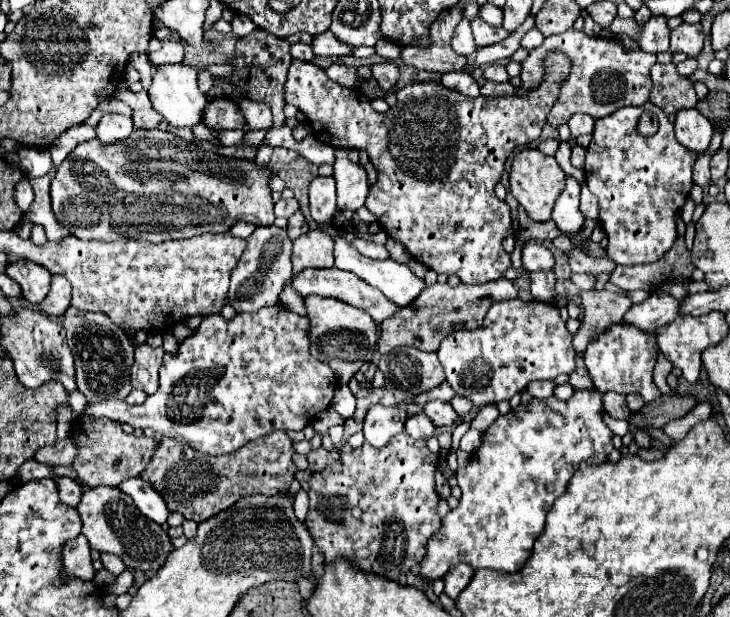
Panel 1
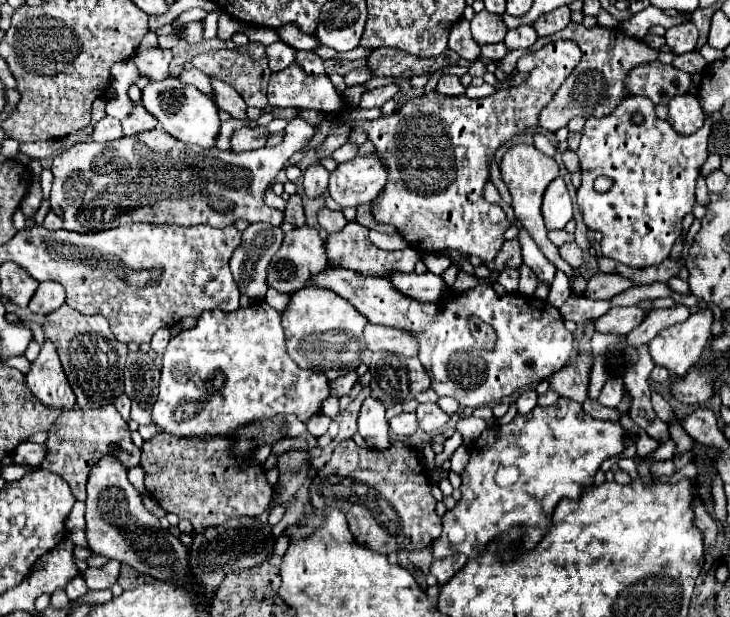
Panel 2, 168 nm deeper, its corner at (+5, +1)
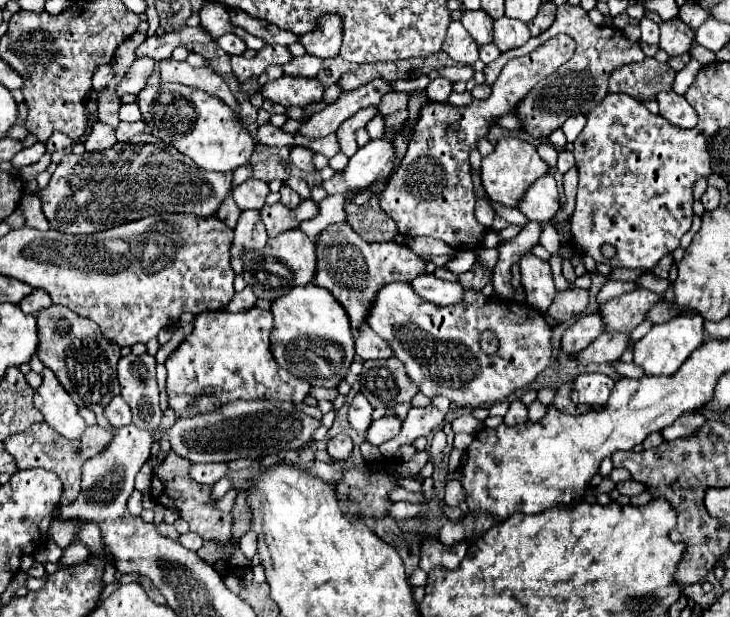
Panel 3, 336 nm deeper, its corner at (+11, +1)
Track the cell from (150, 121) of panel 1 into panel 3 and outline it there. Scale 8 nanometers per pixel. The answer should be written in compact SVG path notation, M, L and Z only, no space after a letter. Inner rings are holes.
M137 121L137 123L121 122L121 125L119 125L117 131L115 131L115 135L117 141L127 142L133 135L139 135L139 133L143 133L143 131L145 131L145 123L143 123L143 121Z

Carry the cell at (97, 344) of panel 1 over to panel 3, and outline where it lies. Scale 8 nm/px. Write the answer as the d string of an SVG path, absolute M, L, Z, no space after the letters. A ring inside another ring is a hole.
M55 303L39 311L37 327L39 359L43 361L43 365L55 373L59 383L79 407L87 407L97 415L97 419L103 419L103 407L121 391L117 379L117 361L121 357L121 349L117 347L117 343L105 339L91 319L79 317L69 307Z

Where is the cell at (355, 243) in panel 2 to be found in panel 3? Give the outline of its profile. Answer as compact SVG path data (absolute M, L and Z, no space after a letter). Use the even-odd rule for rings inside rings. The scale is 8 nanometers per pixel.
M349 223L329 225L315 243L317 255L317 273L315 285L325 287L347 311L353 331L359 331L365 325L365 315L369 315L369 303L377 297L377 291L385 283L393 281L411 281L417 275L425 275L425 261L417 257L407 245L385 241L385 243L367 243L363 241Z

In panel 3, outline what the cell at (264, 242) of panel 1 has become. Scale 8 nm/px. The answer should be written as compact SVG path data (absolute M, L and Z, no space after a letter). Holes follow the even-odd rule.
M249 209L243 211L237 227L235 227L235 239L233 239L233 247L231 247L231 267L235 273L241 273L243 269L243 261L241 255L243 251L249 249L261 249L267 243L267 233L265 233L265 225L261 221L261 215L257 209Z

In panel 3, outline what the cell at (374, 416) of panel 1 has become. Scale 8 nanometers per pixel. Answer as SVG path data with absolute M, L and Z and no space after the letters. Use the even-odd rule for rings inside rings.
M357 393L349 405L349 425L359 433L367 431L371 425L371 413L373 407L369 407L369 401L361 393Z

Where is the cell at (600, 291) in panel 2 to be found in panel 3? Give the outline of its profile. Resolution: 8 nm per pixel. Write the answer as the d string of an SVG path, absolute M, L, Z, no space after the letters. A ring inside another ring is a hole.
M567 289L567 291L557 291L551 307L547 313L557 321L569 321L577 315L583 313L583 309L589 305L589 291L585 289Z

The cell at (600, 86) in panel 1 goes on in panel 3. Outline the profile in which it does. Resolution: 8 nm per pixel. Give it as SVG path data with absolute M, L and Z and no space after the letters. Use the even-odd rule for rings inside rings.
M561 5L557 7L557 17L553 21L553 25L541 33L539 37L531 37L525 45L505 51L501 53L493 63L489 63L483 73L485 73L485 83L493 85L495 79L499 77L503 65L513 59L513 57L521 57L531 53L535 47L539 47L541 43L545 43L545 39L551 39L559 33L565 33L569 37L575 39L577 47L575 47L575 55L563 63L553 75L545 77L537 87L533 87L533 91L529 91L529 95L525 95L525 99L521 99L521 103L517 105L517 111L513 113L519 121L521 121L521 129L525 133L529 133L531 137L549 137L555 129L559 129L569 117L573 115L587 115L597 103L603 101L603 97L609 93L607 91L607 79L611 75L613 69L633 63L633 61L643 61L645 53L641 51L639 43L629 41L621 29L617 27L605 27L605 25L593 25L591 19L587 17L587 11L583 11L579 5Z

